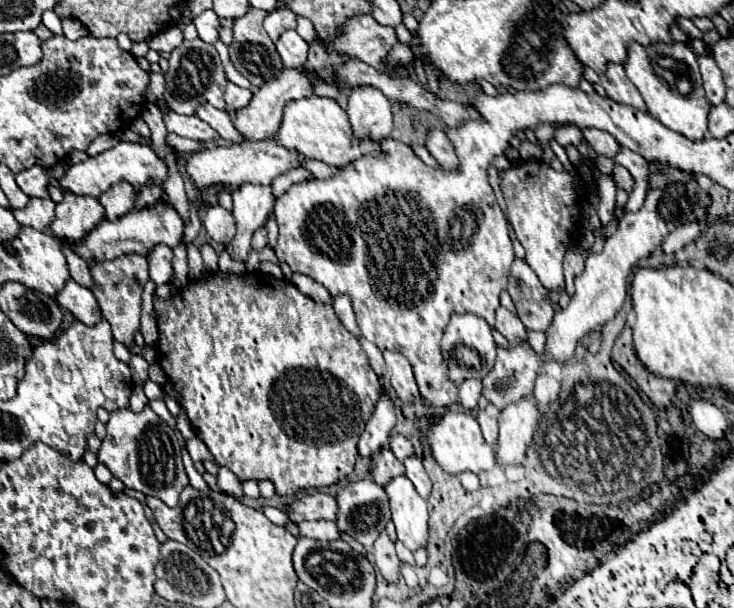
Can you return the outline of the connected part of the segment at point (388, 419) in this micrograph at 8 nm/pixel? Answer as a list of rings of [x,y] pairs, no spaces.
[[[381,389],[375,411],[359,439],[359,453],[365,457],[377,453],[385,443],[389,443],[393,427],[395,427],[395,401],[389,391]]]

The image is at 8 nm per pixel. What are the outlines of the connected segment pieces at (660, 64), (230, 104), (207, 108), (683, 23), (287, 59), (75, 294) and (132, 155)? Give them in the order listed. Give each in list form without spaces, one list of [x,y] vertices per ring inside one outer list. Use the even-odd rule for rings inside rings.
[[[655,41],[649,47],[639,43],[629,43],[629,59],[625,61],[625,71],[629,79],[639,89],[647,113],[661,121],[665,127],[685,135],[691,141],[701,141],[707,135],[707,113],[711,109],[703,95],[701,73],[695,55],[685,43],[661,43]]]
[[[227,83],[225,87],[225,103],[227,103],[227,113],[237,113],[239,109],[247,107],[251,101],[251,91],[249,89],[241,89],[233,83]]]
[[[205,103],[205,105],[199,105],[199,107],[197,107],[195,115],[197,115],[201,121],[209,123],[223,139],[233,141],[233,143],[241,143],[241,141],[243,141],[241,133],[237,133],[237,129],[235,129],[233,123],[231,123],[231,117],[229,117],[225,111],[219,111],[219,109],[215,109],[215,107],[211,107],[211,105]]]
[[[678,17],[677,26],[682,29],[688,36],[697,39],[703,39],[703,33],[693,24],[690,19]]]
[[[285,31],[275,45],[277,45],[277,53],[279,53],[285,69],[307,61],[309,45],[297,35],[297,31]]]
[[[73,279],[67,281],[67,285],[57,293],[57,303],[63,311],[69,311],[79,323],[83,325],[95,325],[101,321],[101,309],[91,293],[91,289],[81,287]]]
[[[117,143],[113,149],[107,149],[95,157],[89,157],[77,165],[71,165],[65,173],[63,179],[59,179],[59,185],[75,195],[93,195],[99,197],[105,189],[119,181],[129,181],[135,191],[141,189],[149,179],[153,181],[165,181],[167,177],[167,165],[153,153],[151,145],[141,145],[141,143]]]

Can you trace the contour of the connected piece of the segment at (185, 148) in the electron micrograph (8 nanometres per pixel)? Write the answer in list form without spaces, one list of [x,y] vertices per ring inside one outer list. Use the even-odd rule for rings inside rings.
[[[169,133],[169,135],[167,135],[167,143],[169,143],[175,151],[183,151],[183,153],[193,153],[193,151],[201,149],[201,143],[191,141],[191,139],[185,139],[185,137],[177,137],[175,133]]]

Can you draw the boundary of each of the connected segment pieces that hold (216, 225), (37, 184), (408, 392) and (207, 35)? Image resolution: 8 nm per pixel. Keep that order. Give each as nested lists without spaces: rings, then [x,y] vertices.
[[[219,205],[207,209],[203,225],[205,225],[207,233],[211,235],[211,239],[221,243],[221,245],[227,245],[235,237],[233,215],[229,211],[225,211],[223,207],[219,207]]]
[[[31,167],[25,171],[19,171],[19,189],[27,195],[27,197],[41,197],[47,199],[47,183],[49,183],[49,175],[45,169],[41,167]]]
[[[383,351],[383,357],[387,367],[385,373],[389,375],[397,397],[405,403],[413,403],[413,399],[419,395],[419,389],[409,359],[401,351]]]
[[[211,9],[199,13],[199,15],[193,19],[193,23],[195,23],[195,27],[197,27],[199,37],[201,37],[205,43],[217,41],[217,37],[219,37],[219,31],[217,31],[217,29],[219,29],[219,17],[217,17]]]

